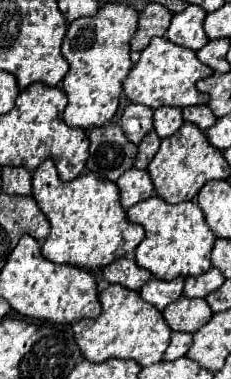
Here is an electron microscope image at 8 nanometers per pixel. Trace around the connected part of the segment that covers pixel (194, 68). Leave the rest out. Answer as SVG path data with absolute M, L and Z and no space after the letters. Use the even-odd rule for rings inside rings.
M154 37L150 45L142 51L140 61L132 67L132 71L124 79L124 93L132 103L140 103L152 109L158 109L162 105L174 105L174 107L200 105L202 93L196 89L196 81L210 77L212 73L214 71L206 67L206 63L196 59L196 51L178 47L164 37Z

